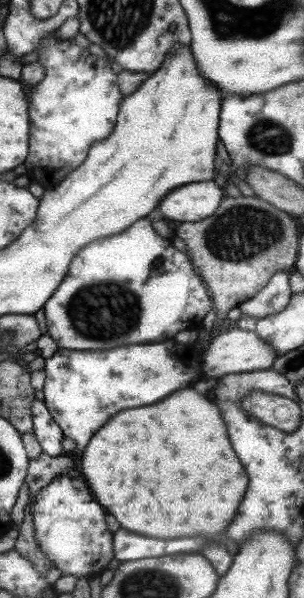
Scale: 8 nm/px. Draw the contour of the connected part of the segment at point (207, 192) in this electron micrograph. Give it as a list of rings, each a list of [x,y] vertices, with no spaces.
[[[214,180],[189,183],[168,194],[159,206],[164,219],[180,222],[201,222],[217,213],[226,198]]]

